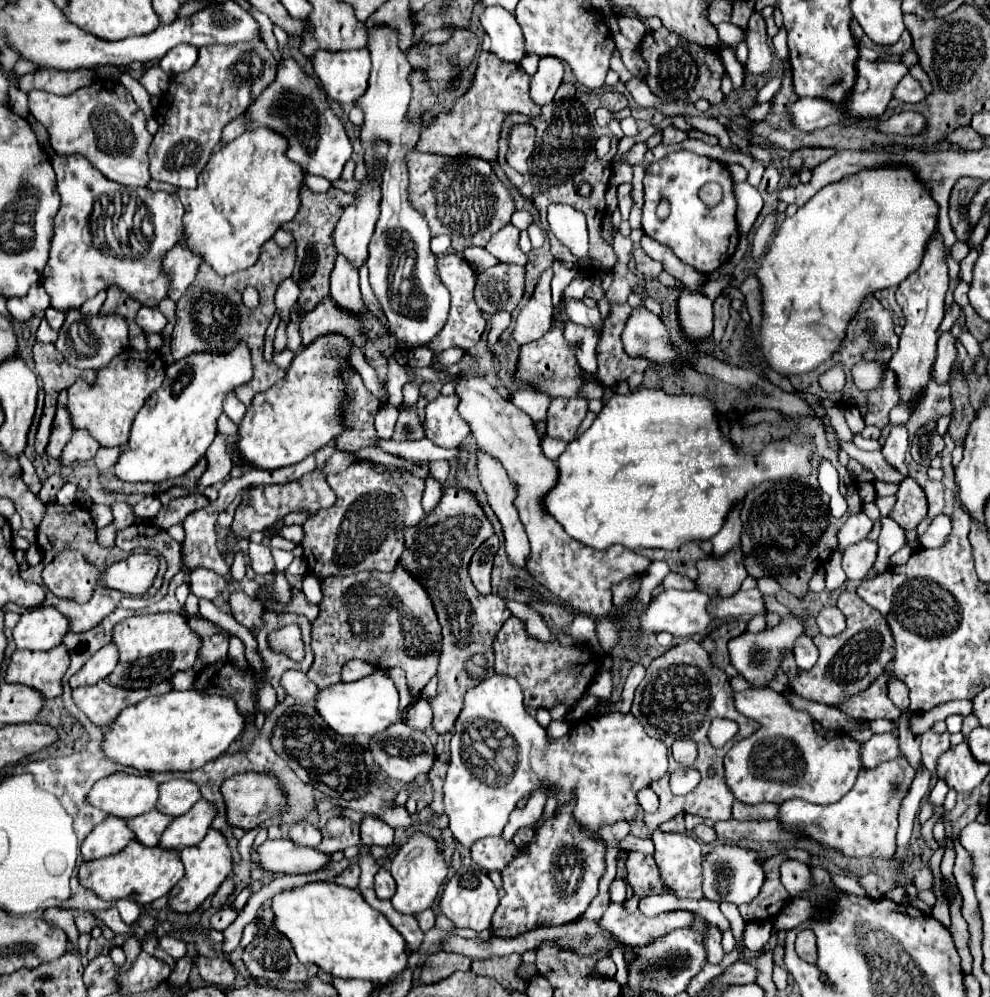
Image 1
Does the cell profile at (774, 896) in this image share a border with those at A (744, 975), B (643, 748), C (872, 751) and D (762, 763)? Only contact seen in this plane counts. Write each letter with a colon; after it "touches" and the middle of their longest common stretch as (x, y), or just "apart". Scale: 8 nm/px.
A: apart
B: apart
C: apart
D: apart

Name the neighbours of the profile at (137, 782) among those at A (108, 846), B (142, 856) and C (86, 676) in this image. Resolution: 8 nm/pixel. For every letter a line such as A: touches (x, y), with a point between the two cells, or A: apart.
A: touches (117, 818)
B: apart
C: apart

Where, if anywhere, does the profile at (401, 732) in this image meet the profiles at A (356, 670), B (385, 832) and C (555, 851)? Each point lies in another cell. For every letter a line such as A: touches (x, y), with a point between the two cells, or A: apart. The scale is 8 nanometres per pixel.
A: apart
B: apart
C: apart

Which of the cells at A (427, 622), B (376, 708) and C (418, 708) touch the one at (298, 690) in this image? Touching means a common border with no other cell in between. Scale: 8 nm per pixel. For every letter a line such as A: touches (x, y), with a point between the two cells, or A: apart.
A: touches (311, 681)
B: touches (315, 697)
C: apart

